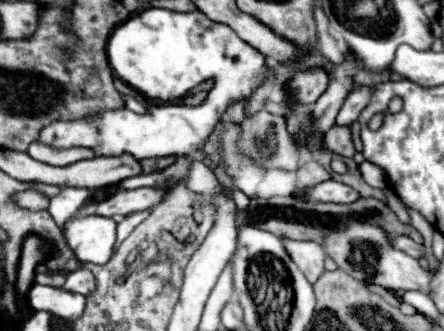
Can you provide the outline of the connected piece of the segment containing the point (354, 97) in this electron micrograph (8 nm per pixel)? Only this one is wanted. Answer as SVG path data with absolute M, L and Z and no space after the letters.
M361 86L361 88L353 88L351 94L347 96L339 116L337 116L337 124L341 126L349 126L351 122L355 122L361 114L361 110L369 104L371 100L371 88L369 86Z

